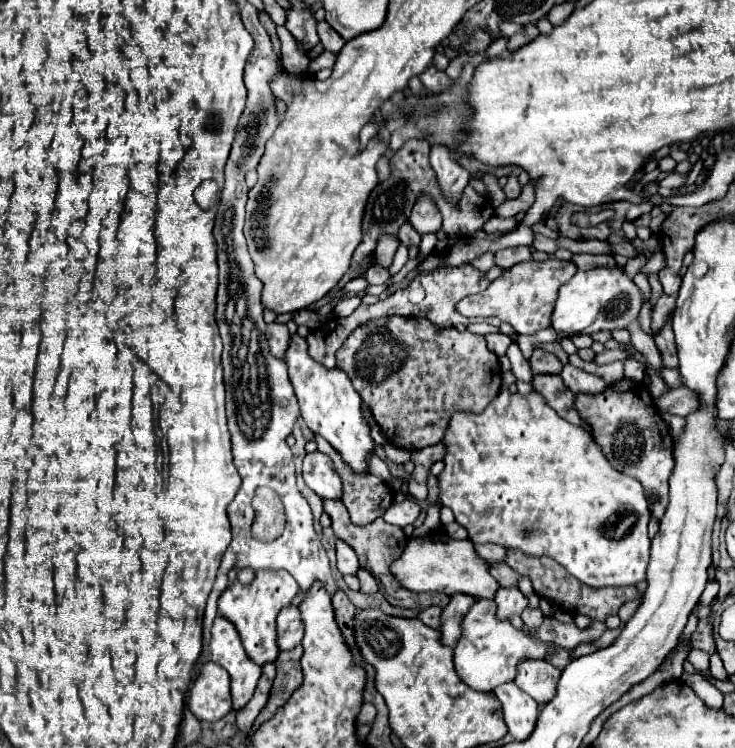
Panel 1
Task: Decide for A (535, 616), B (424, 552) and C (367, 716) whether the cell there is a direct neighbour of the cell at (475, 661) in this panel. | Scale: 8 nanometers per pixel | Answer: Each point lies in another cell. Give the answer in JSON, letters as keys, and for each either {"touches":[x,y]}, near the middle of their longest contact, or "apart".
{"A":{"touches":[537,626]},"B":{"touches":[485,598]},"C":"apart"}

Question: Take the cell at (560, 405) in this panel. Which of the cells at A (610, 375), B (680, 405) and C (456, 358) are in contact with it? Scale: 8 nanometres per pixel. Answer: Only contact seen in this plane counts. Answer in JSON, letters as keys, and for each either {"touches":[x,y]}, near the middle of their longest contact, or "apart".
{"A":"apart","B":"apart","C":"apart"}

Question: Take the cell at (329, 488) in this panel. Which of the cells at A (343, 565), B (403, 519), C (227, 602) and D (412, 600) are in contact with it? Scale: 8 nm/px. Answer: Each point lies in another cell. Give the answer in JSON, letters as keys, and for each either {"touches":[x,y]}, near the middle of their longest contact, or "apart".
{"A":"apart","B":"apart","C":"apart","D":{"touches":[332,499]}}

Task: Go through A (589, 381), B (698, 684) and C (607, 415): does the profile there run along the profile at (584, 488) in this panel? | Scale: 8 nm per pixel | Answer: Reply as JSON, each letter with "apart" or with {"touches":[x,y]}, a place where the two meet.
{"A":"apart","B":"apart","C":{"touches":[622,472]}}

